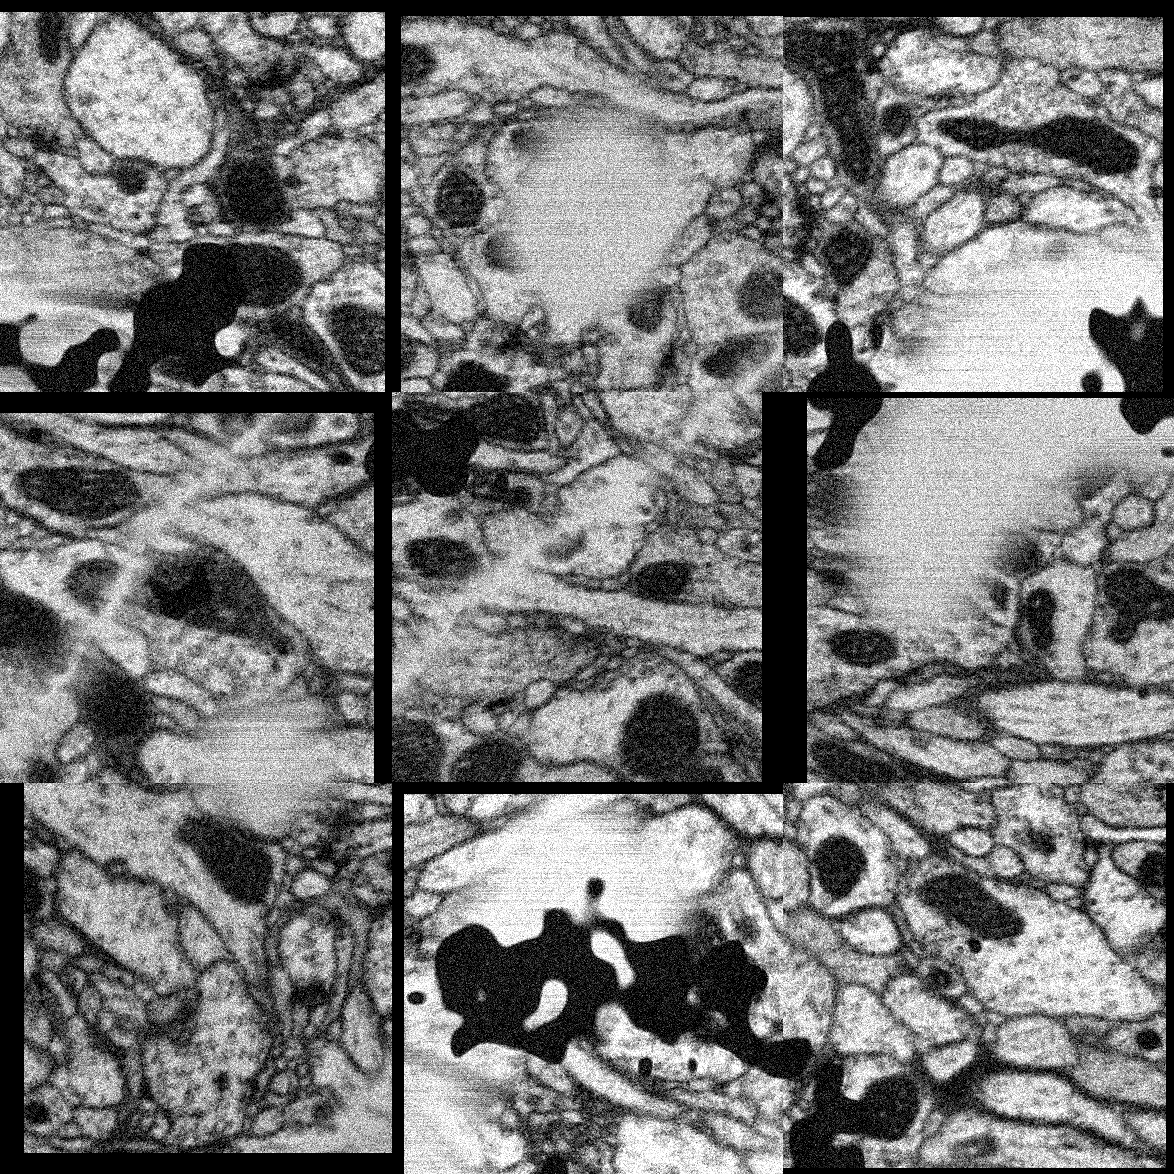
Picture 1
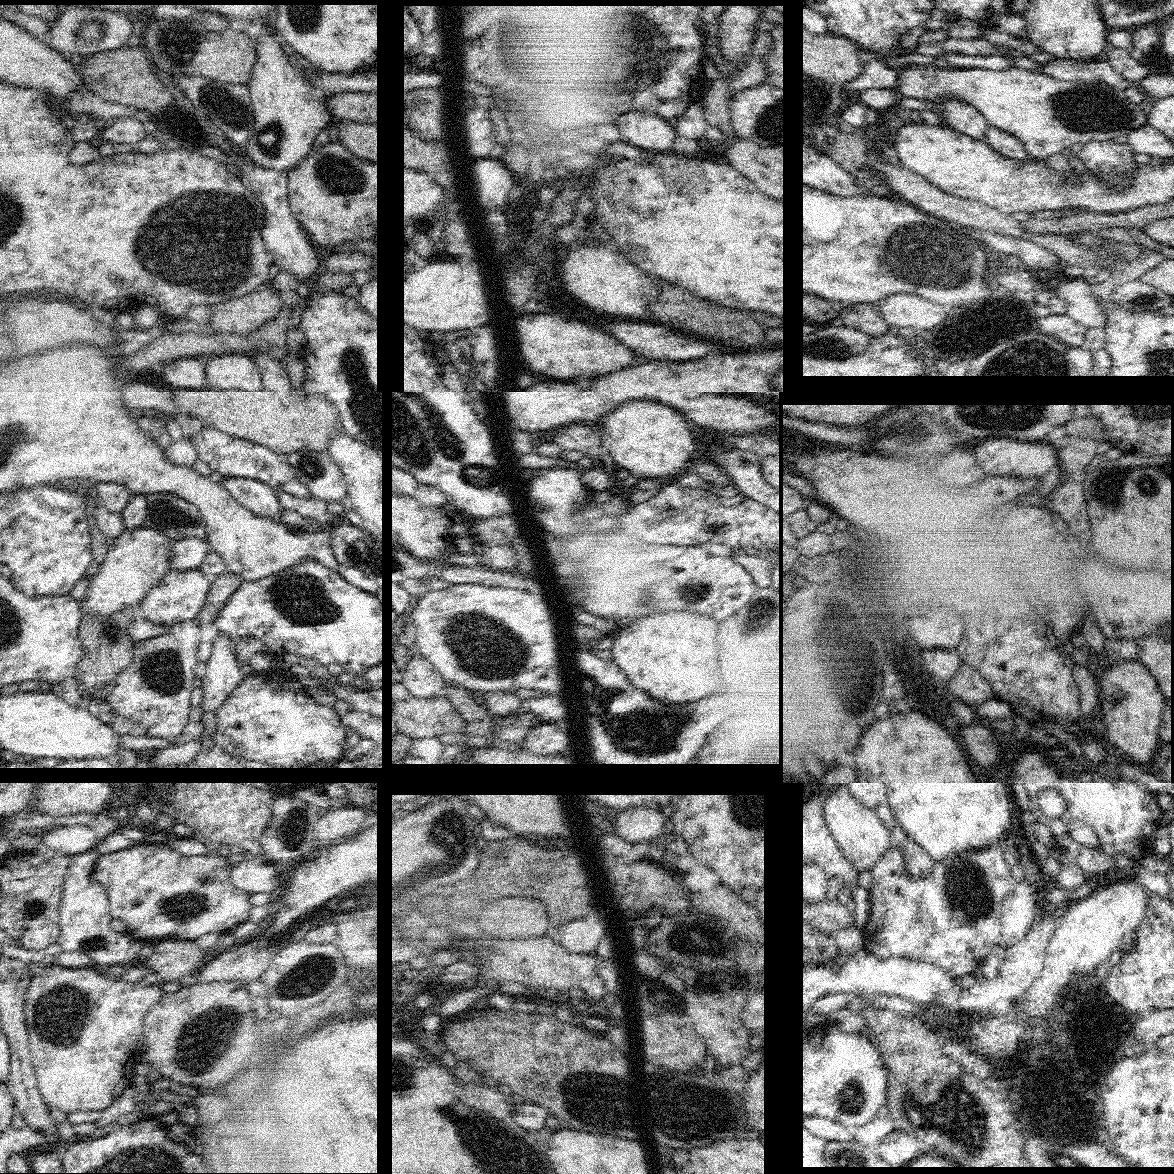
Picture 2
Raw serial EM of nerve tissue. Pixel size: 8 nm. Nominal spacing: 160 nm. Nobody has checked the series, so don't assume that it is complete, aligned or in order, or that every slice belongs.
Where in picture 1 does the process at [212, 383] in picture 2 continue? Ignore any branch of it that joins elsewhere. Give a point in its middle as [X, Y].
[1046, 780]

